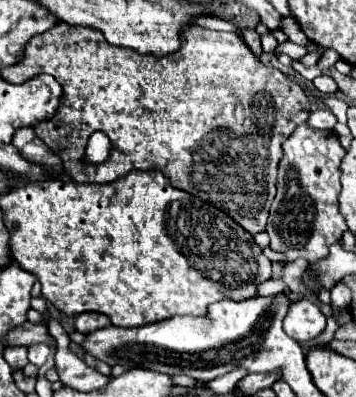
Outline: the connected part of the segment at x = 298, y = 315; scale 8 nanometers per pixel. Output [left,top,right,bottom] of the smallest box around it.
[283,300,327,342]

